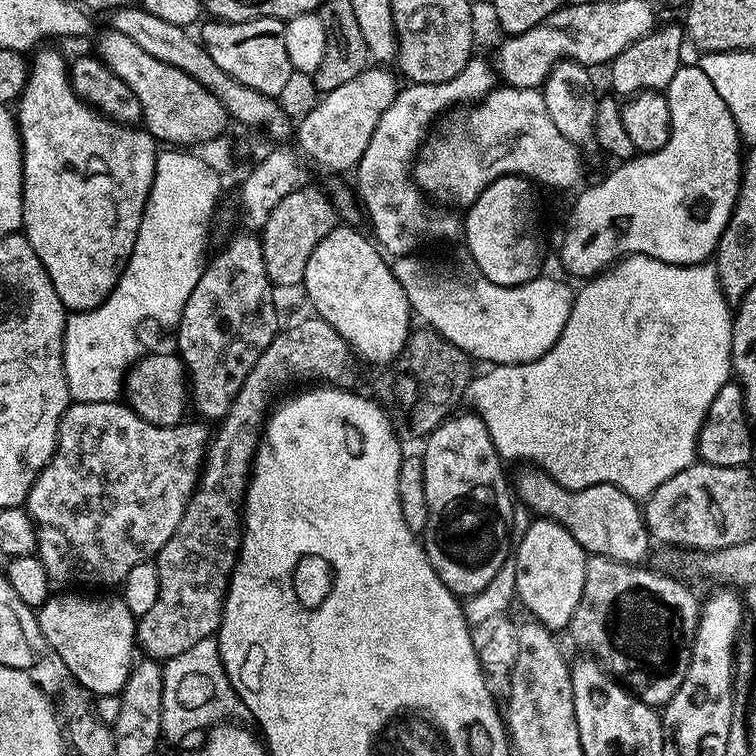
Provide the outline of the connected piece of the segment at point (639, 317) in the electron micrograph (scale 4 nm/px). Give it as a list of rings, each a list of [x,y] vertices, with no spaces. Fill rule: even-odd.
[[[629,254],[619,261],[615,266],[609,267],[607,270],[591,277],[587,281],[588,284],[584,289],[575,293],[573,309],[570,312],[570,318],[566,321],[565,329],[562,330],[561,337],[555,342],[552,349],[548,353],[542,355],[536,361],[526,362],[525,364],[497,364],[489,367],[485,376],[480,374],[473,375],[468,382],[468,389],[464,391],[464,400],[467,407],[475,412],[477,416],[482,418],[482,422],[486,422],[486,430],[490,430],[490,438],[496,447],[496,453],[500,455],[501,460],[511,462],[511,460],[529,460],[529,465],[535,466],[544,472],[550,478],[554,478],[562,486],[566,486],[573,492],[574,490],[582,490],[586,486],[598,486],[599,484],[609,484],[610,486],[618,486],[618,490],[626,490],[626,494],[630,494],[637,502],[643,502],[648,499],[650,494],[654,494],[654,490],[658,490],[658,486],[662,486],[668,478],[674,478],[674,474],[678,474],[682,470],[689,468],[691,464],[697,463],[698,453],[696,451],[696,443],[698,442],[698,434],[702,430],[702,422],[706,418],[706,414],[710,410],[710,402],[714,402],[714,398],[718,398],[718,390],[722,390],[722,386],[729,383],[732,371],[732,318],[733,309],[730,307],[730,301],[724,297],[723,290],[720,289],[720,279],[716,273],[715,263],[705,262],[702,264],[667,264],[661,260],[655,260],[649,256],[641,256],[639,254]]]

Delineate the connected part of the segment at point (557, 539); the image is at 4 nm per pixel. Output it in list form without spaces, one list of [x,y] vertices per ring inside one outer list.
[[[543,518],[533,519],[533,524],[524,532],[524,537],[519,537],[514,548],[514,563],[516,565],[516,600],[524,603],[529,608],[531,619],[537,620],[542,626],[549,628],[554,634],[559,633],[559,628],[567,629],[572,622],[572,615],[582,602],[582,586],[586,586],[586,562],[589,553],[573,538],[568,529],[558,522]]]

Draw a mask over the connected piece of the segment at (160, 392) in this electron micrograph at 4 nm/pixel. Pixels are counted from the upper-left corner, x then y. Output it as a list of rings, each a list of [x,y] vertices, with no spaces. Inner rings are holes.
[[[175,351],[152,352],[141,355],[128,369],[122,389],[123,399],[146,422],[154,426],[174,427],[185,419],[184,411],[190,408],[190,385],[188,374]]]

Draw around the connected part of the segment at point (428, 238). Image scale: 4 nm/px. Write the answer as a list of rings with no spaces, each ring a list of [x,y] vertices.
[[[472,58],[462,72],[449,81],[432,85],[409,83],[408,88],[401,87],[394,102],[386,106],[386,114],[378,118],[378,126],[374,126],[374,134],[370,134],[370,146],[366,146],[366,154],[362,154],[354,169],[354,192],[363,215],[372,223],[375,243],[385,253],[393,252],[392,256],[397,258],[415,253],[420,243],[461,239],[461,217],[456,217],[447,207],[433,206],[416,187],[414,161],[430,129],[445,113],[480,100],[497,84],[493,65]]]

